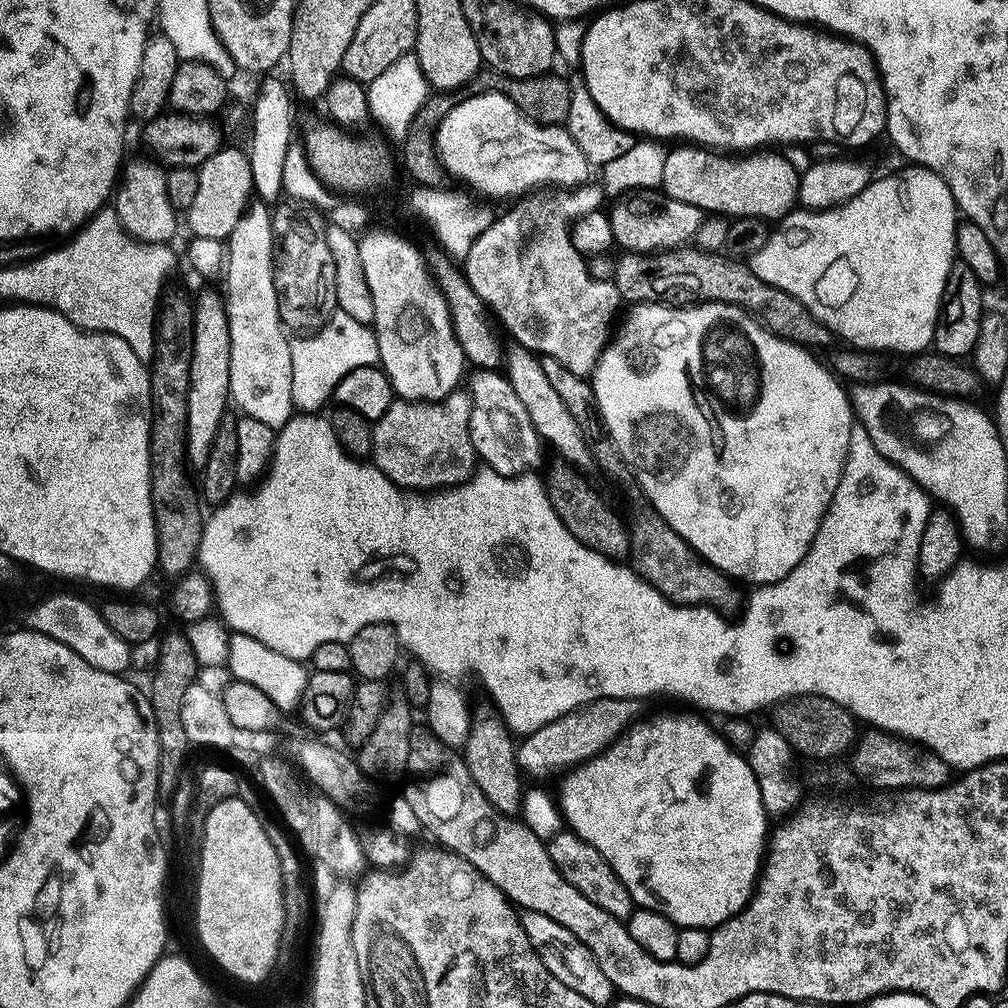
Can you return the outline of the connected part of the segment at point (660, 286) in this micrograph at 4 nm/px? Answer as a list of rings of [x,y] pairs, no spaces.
[[[695,246],[673,248],[670,252],[653,255],[626,252],[621,256],[623,258],[619,262],[617,260],[614,266],[614,283],[625,303],[655,303],[657,298],[668,298],[675,288],[681,288],[688,296],[697,292],[701,301],[716,300],[719,304],[733,304],[749,314],[755,314],[775,336],[803,344],[809,350],[828,348],[834,343],[832,331],[817,323],[814,314],[810,314],[810,310],[806,310],[798,298],[770,286],[739,259],[719,252],[704,252]]]

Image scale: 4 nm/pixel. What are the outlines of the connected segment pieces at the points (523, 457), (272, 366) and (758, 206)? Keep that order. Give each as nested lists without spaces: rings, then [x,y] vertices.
[[[480,372],[472,380],[470,387],[472,397],[472,417],[470,418],[470,434],[474,438],[476,455],[484,460],[489,469],[503,476],[523,476],[537,471],[536,467],[544,460],[546,445],[541,440],[530,414],[526,414],[526,406],[522,406],[522,398],[514,394],[514,386],[509,382],[507,375],[496,372]]]
[[[261,200],[249,205],[248,213],[228,239],[226,260],[225,308],[231,332],[230,380],[233,405],[244,412],[247,419],[285,424],[295,415],[294,358],[292,340],[281,314],[280,296],[277,293],[276,258],[278,255],[276,224],[270,214],[271,207]]]
[[[676,146],[669,151],[662,188],[670,198],[678,202],[686,202],[690,206],[698,206],[705,214],[723,214],[730,218],[744,217],[763,222],[779,222],[788,215],[788,204],[797,207],[792,196],[800,198],[802,172],[800,168],[792,172],[797,165],[793,164],[788,168],[792,160],[784,164],[787,159],[787,155],[776,150],[760,150],[749,153],[743,158],[733,158],[731,155],[699,146]]]

